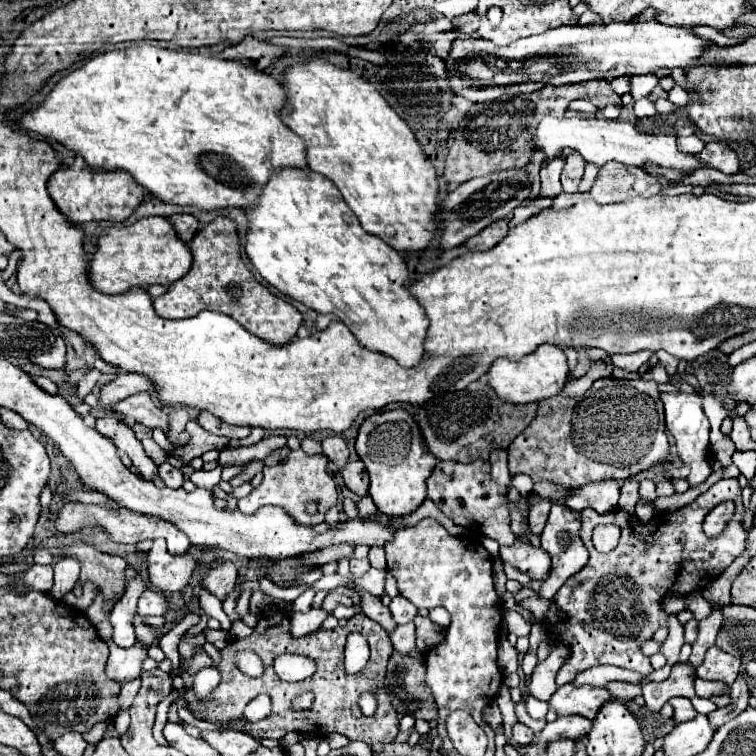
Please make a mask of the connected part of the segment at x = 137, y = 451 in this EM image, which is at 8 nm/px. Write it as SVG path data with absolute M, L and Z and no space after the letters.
M104 416L104 418L96 420L96 430L100 434L104 434L106 438L110 438L118 446L118 450L124 450L130 456L134 468L140 470L144 480L152 480L158 474L156 464L146 456L140 440L134 436L134 430L130 426L126 426L120 418Z

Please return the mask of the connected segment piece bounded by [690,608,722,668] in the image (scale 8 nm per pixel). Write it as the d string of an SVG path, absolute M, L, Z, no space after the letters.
M714 608L714 612L698 624L698 638L692 644L692 656L690 656L690 664L694 668L698 668L702 664L706 650L710 646L714 646L720 626L722 626L722 610L720 608Z

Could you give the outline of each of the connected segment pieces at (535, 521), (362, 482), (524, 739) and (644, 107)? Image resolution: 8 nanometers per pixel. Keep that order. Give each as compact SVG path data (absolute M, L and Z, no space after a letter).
M532 494L532 508L530 508L528 522L530 522L530 530L534 534L542 534L546 518L548 518L548 512L550 512L550 506L552 506L552 502L548 502L548 500Z
M360 460L348 462L340 470L340 476L344 478L348 490L352 490L358 496L368 496L368 472Z
M514 724L514 728L512 728L512 738L518 742L518 744L530 744L532 742L532 738L534 738L534 734L532 734L532 730L526 726L526 724Z
M647 96L635 101L634 109L637 118L642 118L647 115L657 115L657 110L654 104L649 100Z

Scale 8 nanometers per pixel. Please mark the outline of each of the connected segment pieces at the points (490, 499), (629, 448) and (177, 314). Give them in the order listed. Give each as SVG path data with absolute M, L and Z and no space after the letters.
M474 460L470 464L460 462L438 462L432 476L428 478L428 498L450 518L454 524L474 528L480 534L496 540L500 546L512 546L516 534L510 530L508 510L508 488L494 484L490 478L490 462Z
M604 378L596 380L590 390L582 396L554 396L546 398L538 406L534 424L514 438L508 448L510 474L526 474L532 482L548 480L568 490L580 488L590 482L606 480L606 468L618 468L618 474L638 474L652 466L662 466L668 460L668 436L664 426L664 410L656 382L618 380Z
M218 216L214 222L206 224L190 242L190 250L194 254L190 272L176 280L164 296L154 298L154 308L162 318L182 320L192 318L202 310L214 310L232 316L248 332L274 346L284 346L296 336L298 328L302 326L302 314L292 304L274 296L246 268L240 254L240 238L234 220Z

